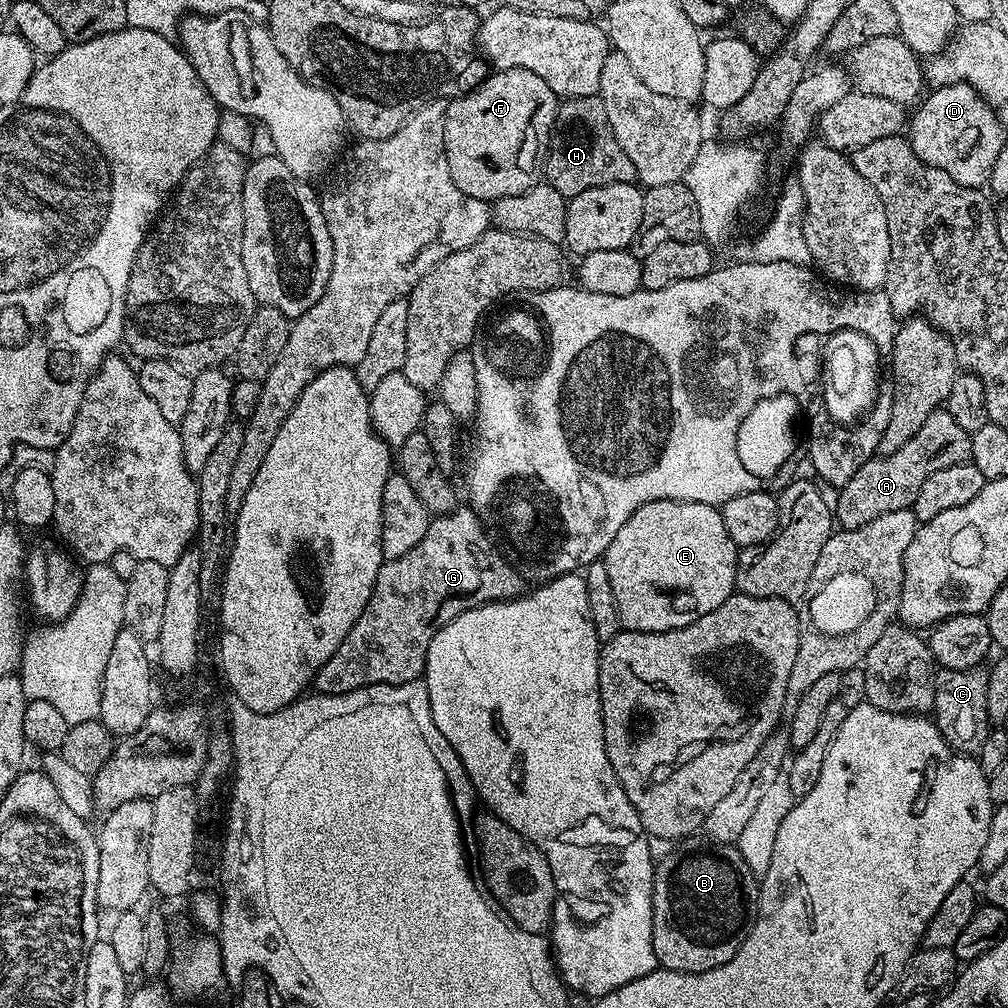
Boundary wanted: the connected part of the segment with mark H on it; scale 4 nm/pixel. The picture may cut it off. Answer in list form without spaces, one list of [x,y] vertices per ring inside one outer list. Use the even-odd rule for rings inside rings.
[[[599,95],[573,96],[559,101],[554,131],[542,160],[542,176],[565,198],[582,194],[582,190],[594,186],[637,183],[634,162],[630,162],[626,150],[618,146],[618,138],[614,138],[610,118],[606,118],[606,106]]]

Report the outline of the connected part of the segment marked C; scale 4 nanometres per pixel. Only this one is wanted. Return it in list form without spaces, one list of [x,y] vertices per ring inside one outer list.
[[[983,667],[940,668],[934,682],[934,706],[932,712],[938,730],[955,752],[978,754],[986,734],[990,730],[990,721],[986,714],[987,671]]]

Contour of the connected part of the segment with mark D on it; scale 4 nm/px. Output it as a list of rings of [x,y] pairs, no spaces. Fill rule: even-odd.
[[[951,84],[932,88],[919,101],[916,110],[913,116],[911,113],[906,128],[906,139],[912,143],[914,154],[918,154],[922,162],[946,170],[946,174],[962,186],[987,185],[998,152],[1006,141],[1006,126],[990,105],[969,84]]]

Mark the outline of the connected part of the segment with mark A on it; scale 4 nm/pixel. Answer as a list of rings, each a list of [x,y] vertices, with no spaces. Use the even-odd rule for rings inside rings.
[[[944,406],[936,409],[934,414],[930,414],[930,418],[926,418],[926,423],[918,429],[918,434],[914,434],[914,438],[910,438],[910,442],[905,442],[903,446],[898,446],[898,450],[877,454],[871,460],[866,461],[862,466],[862,470],[858,470],[858,474],[854,474],[854,478],[850,478],[850,482],[846,482],[846,486],[839,489],[840,496],[834,500],[834,520],[841,529],[845,528],[861,528],[866,526],[866,522],[870,522],[874,518],[878,518],[882,514],[890,514],[894,510],[902,510],[903,508],[911,508],[914,498],[918,498],[918,490],[924,483],[926,478],[930,478],[930,474],[935,474],[937,470],[944,469],[945,466],[958,466],[958,462],[966,462],[972,459],[972,437],[950,415]]]

